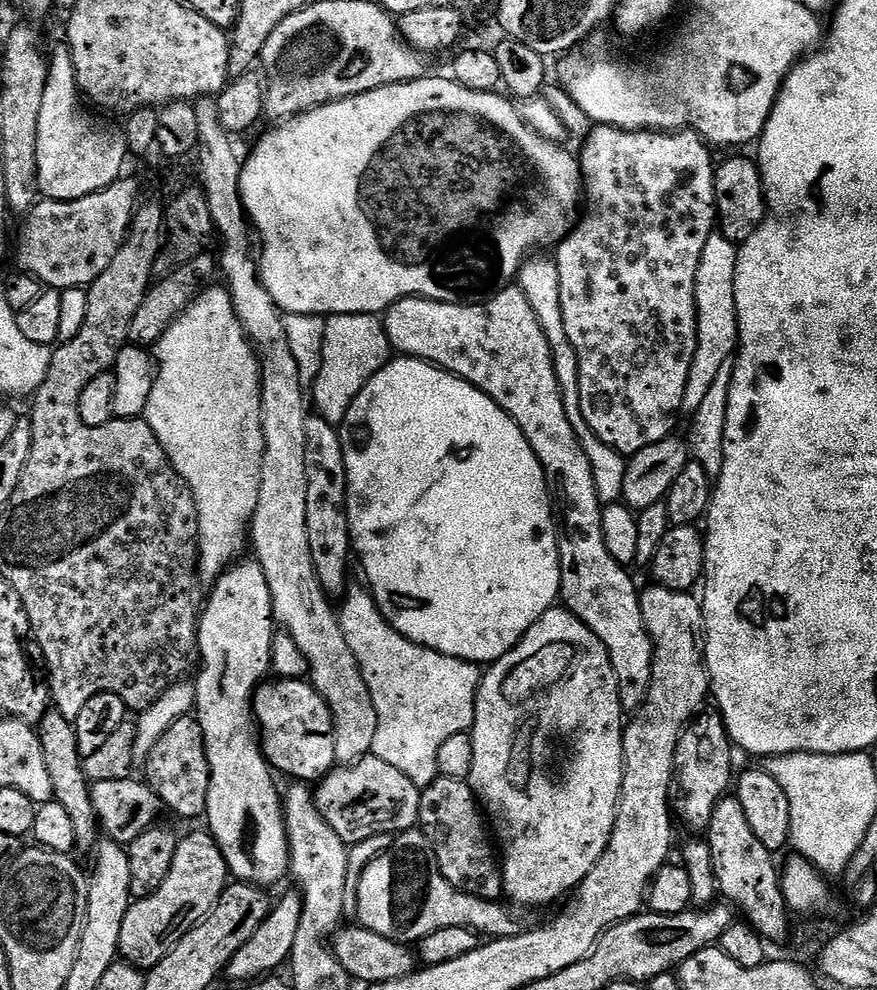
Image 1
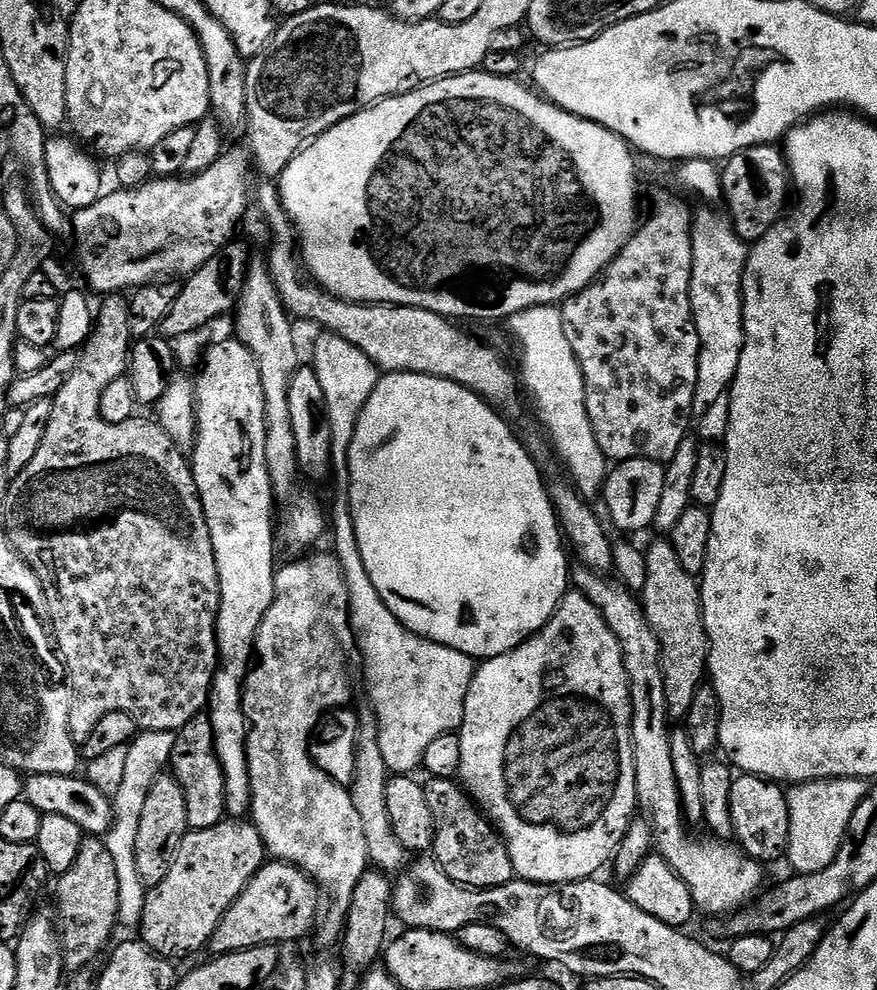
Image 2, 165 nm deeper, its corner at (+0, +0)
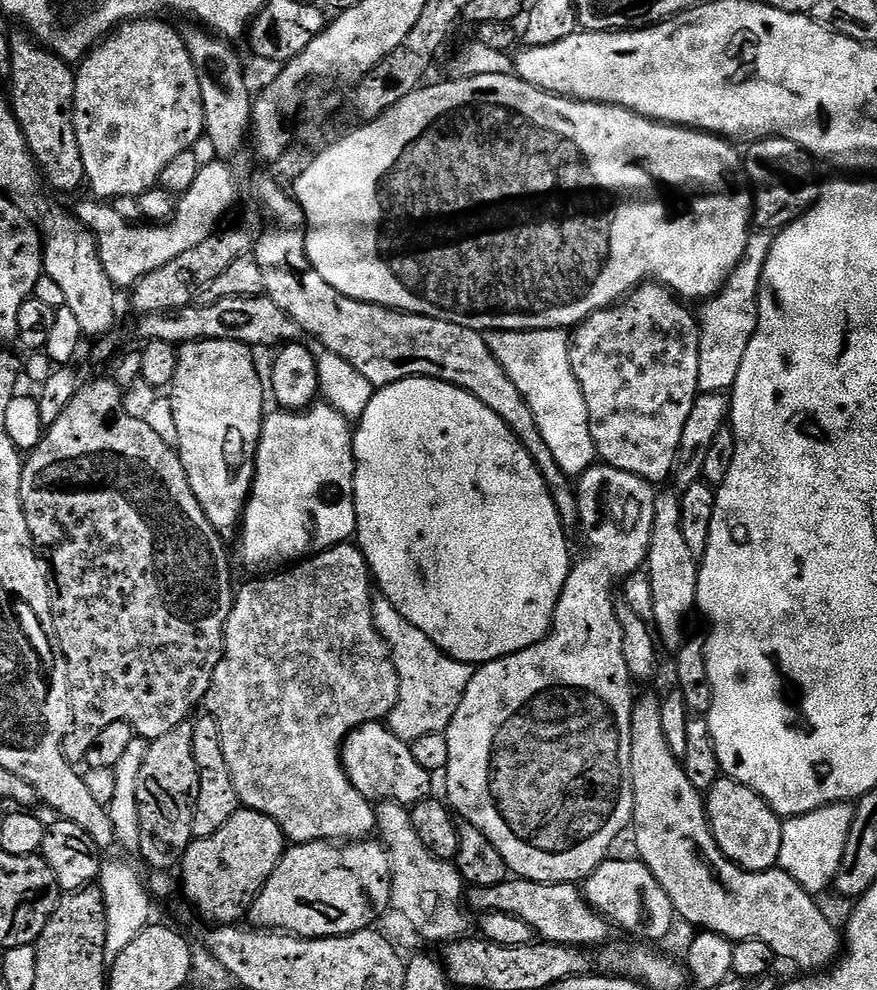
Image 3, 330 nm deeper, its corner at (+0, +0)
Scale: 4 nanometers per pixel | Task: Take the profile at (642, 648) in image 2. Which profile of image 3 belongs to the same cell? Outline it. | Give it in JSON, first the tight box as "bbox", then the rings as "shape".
{"bbox":[628,696,842,970],"shape":[[[640,696],[635,697],[632,706],[632,734],[628,741],[628,779],[632,789],[632,822],[630,825],[630,833],[636,839],[635,855],[650,870],[650,874],[654,874],[654,878],[658,878],[658,886],[662,886],[662,890],[666,892],[670,898],[670,902],[674,906],[677,917],[685,920],[686,923],[695,925],[697,929],[714,932],[728,941],[735,942],[737,940],[757,940],[758,942],[766,942],[766,946],[770,946],[770,950],[774,950],[774,954],[781,961],[789,960],[792,964],[804,968],[800,970],[824,970],[829,967],[841,955],[842,952],[842,932],[835,928],[828,921],[828,916],[815,904],[813,893],[808,892],[802,886],[798,886],[798,882],[794,882],[794,878],[790,878],[790,874],[779,870],[771,872],[745,872],[734,862],[730,862],[722,854],[722,850],[718,846],[716,840],[712,836],[712,831],[708,825],[708,810],[706,807],[705,797],[702,795],[701,789],[694,787],[690,782],[690,778],[686,778],[681,761],[672,753],[670,746],[666,746],[666,736],[662,734],[660,706],[662,700],[656,696]]]}

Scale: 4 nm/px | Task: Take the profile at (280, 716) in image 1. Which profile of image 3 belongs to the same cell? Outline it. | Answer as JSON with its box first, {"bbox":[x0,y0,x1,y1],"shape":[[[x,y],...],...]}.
{"bbox":[340,723,433,806],"shape":[[[383,723],[363,724],[354,729],[340,749],[340,762],[354,790],[370,801],[411,806],[420,800],[429,799],[433,773],[418,766],[409,741],[395,736],[392,729]]]}

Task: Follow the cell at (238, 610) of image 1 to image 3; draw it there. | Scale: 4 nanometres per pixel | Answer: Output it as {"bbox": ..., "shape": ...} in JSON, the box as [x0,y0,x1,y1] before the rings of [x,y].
{"bbox":[170,340,266,534],"shape":[[[195,340],[189,344],[181,344],[178,348],[178,364],[174,370],[174,378],[170,385],[172,392],[172,428],[176,431],[176,441],[174,447],[180,457],[182,466],[188,475],[190,490],[194,498],[202,506],[206,518],[212,523],[213,528],[221,534],[227,534],[228,531],[235,529],[241,523],[244,513],[244,506],[248,502],[248,495],[252,492],[252,480],[256,477],[256,447],[260,444],[260,431],[264,425],[266,409],[264,409],[264,396],[266,400],[266,384],[259,380],[254,362],[251,358],[251,348],[246,344],[230,342],[229,340]]]}

